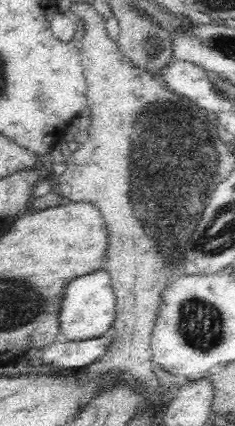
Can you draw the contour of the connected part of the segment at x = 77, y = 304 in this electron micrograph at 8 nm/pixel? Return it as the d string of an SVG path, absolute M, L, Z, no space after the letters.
M103 267L94 272L83 273L68 281L62 290L62 302L58 304L58 339L68 343L84 343L97 339L112 331L117 314L115 292L111 285L109 272Z

